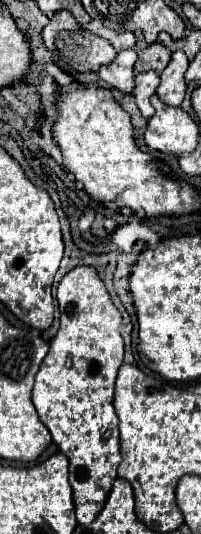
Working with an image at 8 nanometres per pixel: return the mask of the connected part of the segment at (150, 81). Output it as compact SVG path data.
M146 71L146 73L140 73L136 75L136 87L134 87L134 97L136 97L136 105L140 109L140 113L150 119L152 113L154 113L154 107L150 103L150 97L156 93L160 85L160 77L154 73L154 71Z

